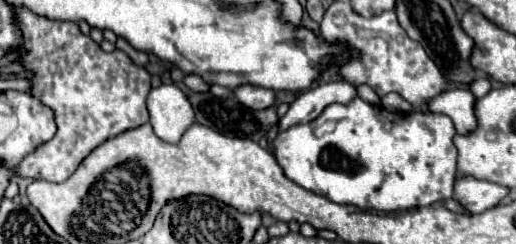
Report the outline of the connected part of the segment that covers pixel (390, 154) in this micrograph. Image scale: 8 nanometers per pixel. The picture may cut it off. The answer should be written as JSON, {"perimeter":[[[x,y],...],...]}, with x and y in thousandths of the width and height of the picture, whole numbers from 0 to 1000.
{"perimeter":[[[688,398],[676,430],[645,422],[614,488],[537,545],[529,635],[552,725],[645,832],[777,865],[878,807],[882,545],[878,496],[862,471],[820,471],[808,447],[762,463]]]}

